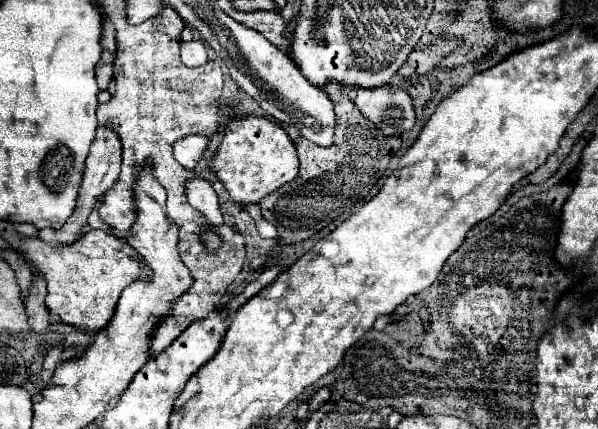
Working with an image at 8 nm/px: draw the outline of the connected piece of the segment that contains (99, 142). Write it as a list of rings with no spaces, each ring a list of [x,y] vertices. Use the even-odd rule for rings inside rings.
[[[100,126],[100,128],[96,130],[96,138],[94,138],[92,148],[90,148],[90,154],[88,154],[88,158],[86,158],[84,180],[82,180],[82,184],[80,184],[80,192],[78,192],[78,200],[76,200],[76,208],[74,208],[72,216],[70,216],[68,222],[66,222],[62,228],[58,228],[58,230],[56,230],[56,228],[42,228],[42,230],[38,232],[38,236],[40,236],[42,240],[46,240],[46,242],[50,242],[50,244],[70,244],[70,242],[74,242],[74,240],[82,234],[82,230],[84,230],[84,226],[86,226],[86,218],[88,218],[88,214],[92,212],[92,208],[96,206],[98,198],[118,182],[120,164],[122,164],[120,152],[122,152],[122,146],[120,146],[118,134],[114,134],[114,130],[110,130],[110,128],[102,128],[102,126]]]

